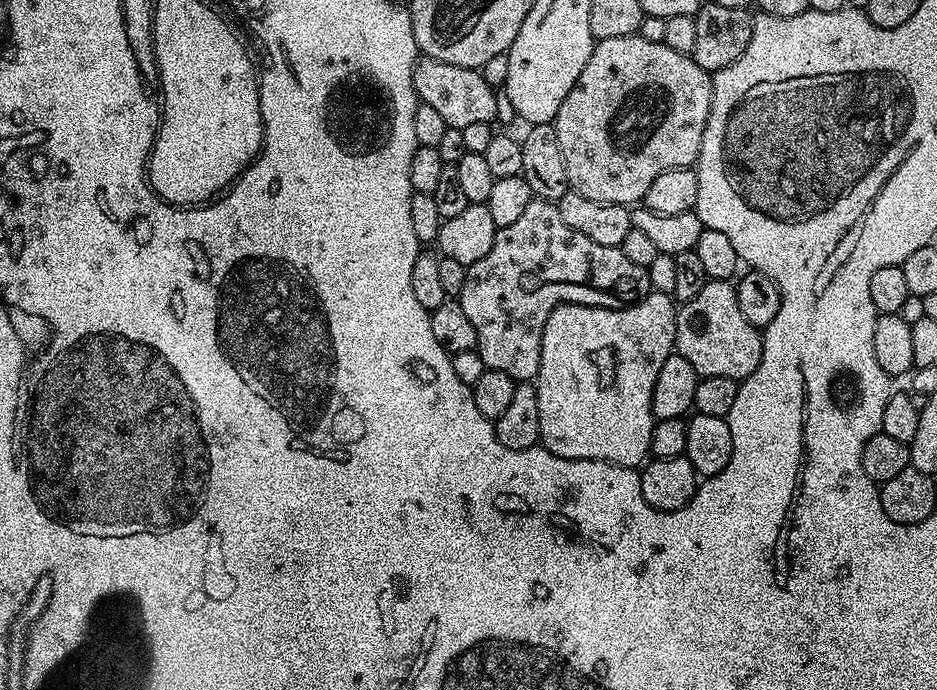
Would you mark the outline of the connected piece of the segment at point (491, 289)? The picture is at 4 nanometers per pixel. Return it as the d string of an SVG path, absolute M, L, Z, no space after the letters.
M534 198L513 224L496 229L490 254L467 265L467 270L458 302L462 310L466 310L466 318L470 318L476 331L475 351L480 353L485 369L510 374L510 378L517 382L535 381L542 354L542 330L546 326L546 318L550 318L559 304L626 308L646 298L654 288L648 277L649 269L630 262L620 247L598 246L598 242L586 238L586 234L570 230L570 226L562 222L562 214L558 214L555 203L539 198Z

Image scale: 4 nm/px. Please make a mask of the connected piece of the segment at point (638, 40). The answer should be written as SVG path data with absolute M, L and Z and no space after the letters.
M638 34L626 38L606 38L595 41L590 54L590 62L586 62L586 70L582 70L574 90L570 90L570 94L566 94L566 102L562 102L562 110L558 110L554 121L558 134L558 146L562 150L562 158L566 162L566 174L571 191L586 194L586 198L594 198L594 202L639 205L644 199L646 190L650 190L650 182L654 182L654 178L658 178L658 174L666 174L666 170L690 168L695 165L702 146L702 134L706 130L711 101L712 73L702 70L702 66L698 66L698 62L694 62L691 56L678 54L678 50L670 50L670 46L666 46L664 43L646 42L646 38L642 38Z

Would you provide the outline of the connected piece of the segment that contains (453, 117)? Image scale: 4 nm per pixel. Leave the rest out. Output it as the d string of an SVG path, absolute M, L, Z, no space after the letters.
M427 58L417 59L415 68L412 69L412 81L419 103L431 106L446 122L449 128L465 128L474 122L486 122L492 124L496 116L496 92L488 85L483 71L466 66L450 66L441 60L430 60Z

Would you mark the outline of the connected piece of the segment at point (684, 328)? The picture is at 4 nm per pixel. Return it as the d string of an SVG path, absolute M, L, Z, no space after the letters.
M709 280L706 286L702 286L701 292L690 298L690 302L679 305L676 313L676 347L675 351L690 366L694 366L697 376L725 376L736 381L745 380L758 366L762 358L762 346L764 337L761 329L750 326L742 310L738 310L738 294L736 285L732 280Z

